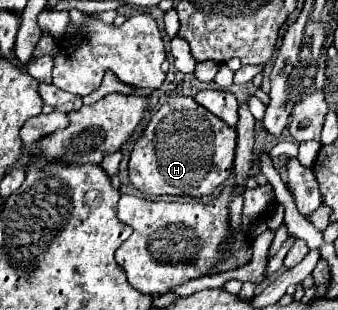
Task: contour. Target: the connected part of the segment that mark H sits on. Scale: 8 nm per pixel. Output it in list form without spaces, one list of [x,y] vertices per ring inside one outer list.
[[[173,97],[153,113],[129,159],[129,179],[145,195],[205,197],[227,181],[235,157],[235,129],[199,107],[193,97]]]

